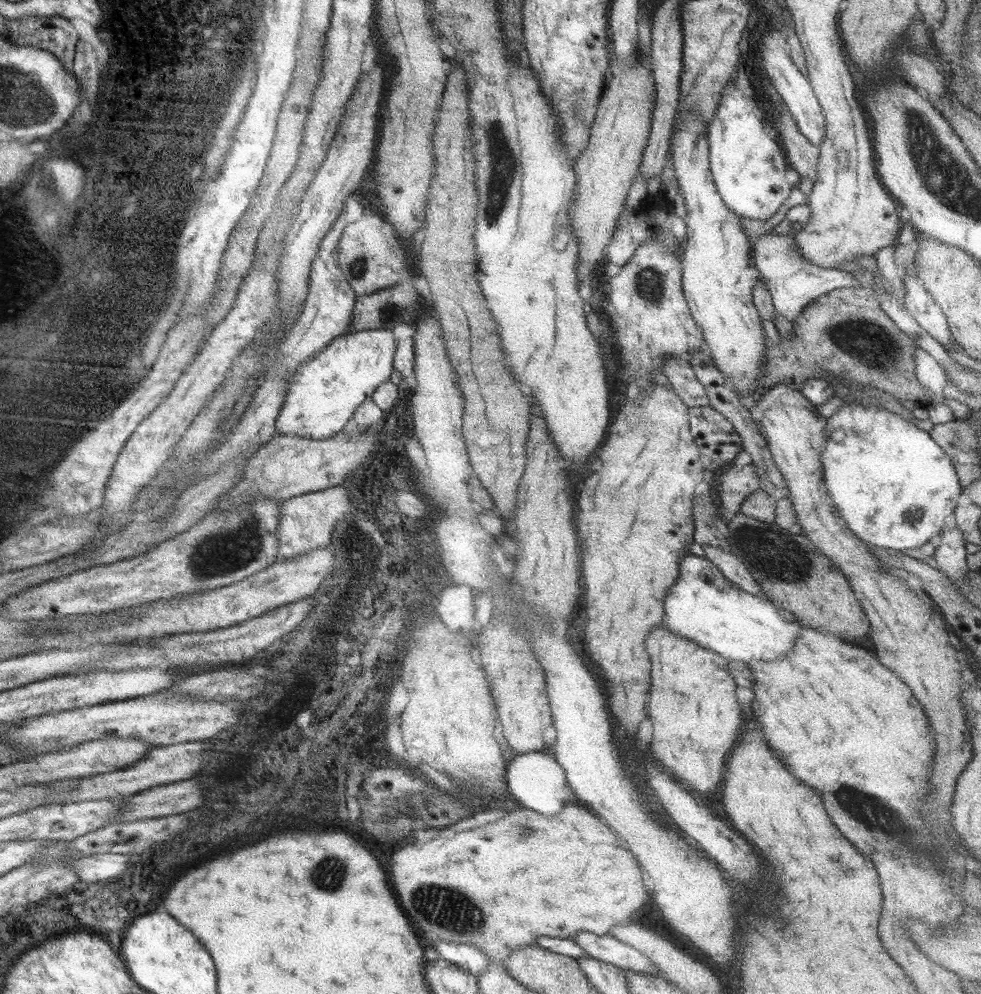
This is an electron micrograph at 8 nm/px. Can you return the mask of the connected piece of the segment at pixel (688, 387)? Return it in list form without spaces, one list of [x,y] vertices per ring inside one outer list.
[[[670,356],[670,358],[663,360],[660,367],[684,404],[687,404],[690,408],[710,406],[706,389],[696,378],[693,368],[686,359]]]

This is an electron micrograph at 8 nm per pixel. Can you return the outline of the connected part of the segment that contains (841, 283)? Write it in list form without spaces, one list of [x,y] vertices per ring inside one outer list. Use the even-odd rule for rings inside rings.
[[[769,231],[754,241],[751,251],[753,264],[759,270],[770,291],[775,310],[788,320],[796,318],[799,312],[811,302],[840,287],[851,287],[857,283],[855,276],[835,268],[817,267],[810,264],[797,249],[795,238],[790,235],[774,234]]]

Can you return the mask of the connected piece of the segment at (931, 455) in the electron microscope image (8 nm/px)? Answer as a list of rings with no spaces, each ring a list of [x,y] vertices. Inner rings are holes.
[[[858,402],[843,404],[826,422],[825,445],[820,457],[823,480],[839,515],[862,542],[902,551],[919,548],[942,531],[946,518],[957,507],[963,488],[952,459],[928,431],[918,429],[894,411],[864,408]]]

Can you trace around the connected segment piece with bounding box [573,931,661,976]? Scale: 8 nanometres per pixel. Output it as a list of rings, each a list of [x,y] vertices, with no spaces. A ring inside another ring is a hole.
[[[580,931],[575,934],[575,938],[573,941],[596,960],[628,971],[661,976],[654,963],[645,954],[608,934],[600,936],[588,931]]]

